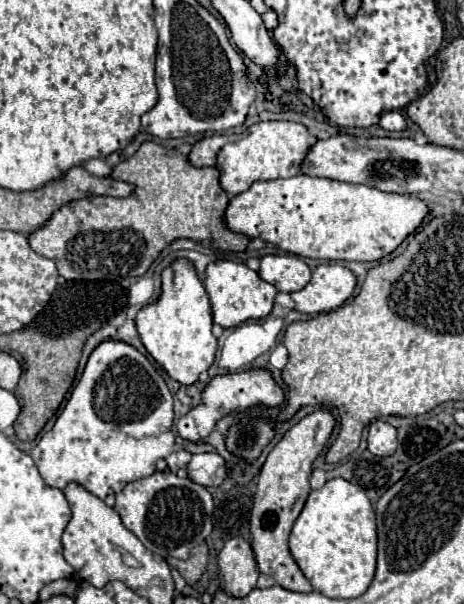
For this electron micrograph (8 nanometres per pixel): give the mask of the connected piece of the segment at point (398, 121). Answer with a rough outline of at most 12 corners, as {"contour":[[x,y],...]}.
{"contour":[[388,111],[380,119],[386,131],[404,131],[406,117],[400,111]]}

